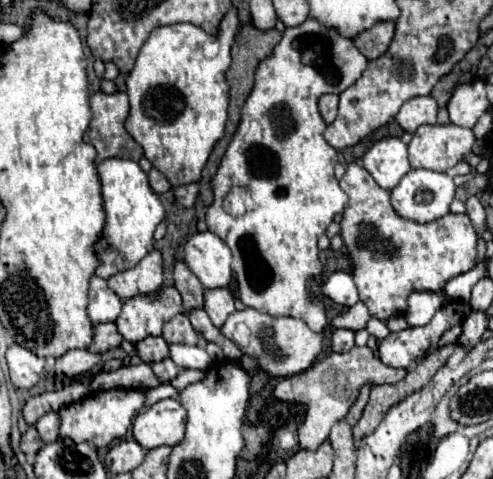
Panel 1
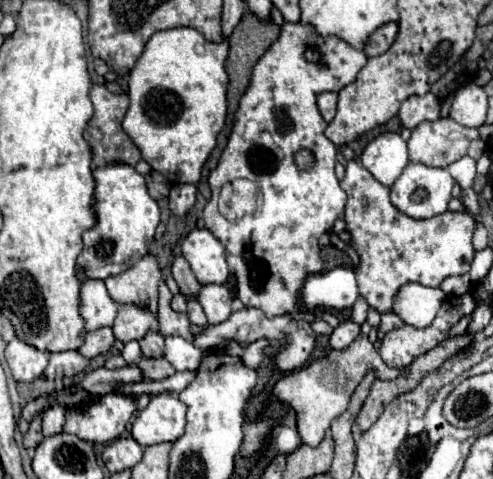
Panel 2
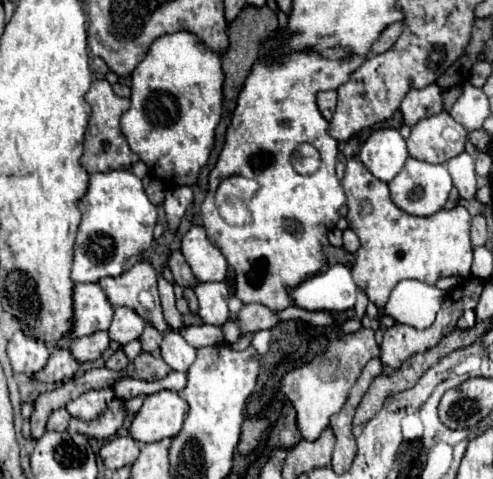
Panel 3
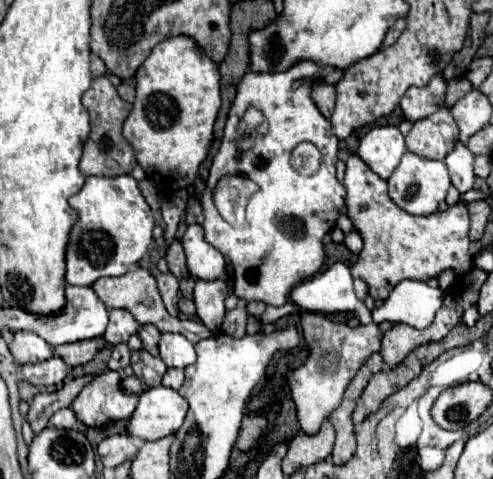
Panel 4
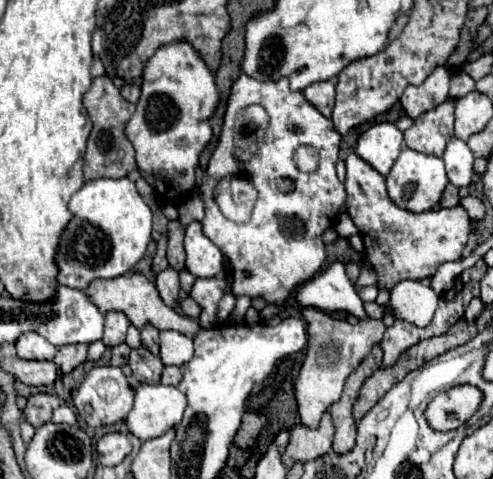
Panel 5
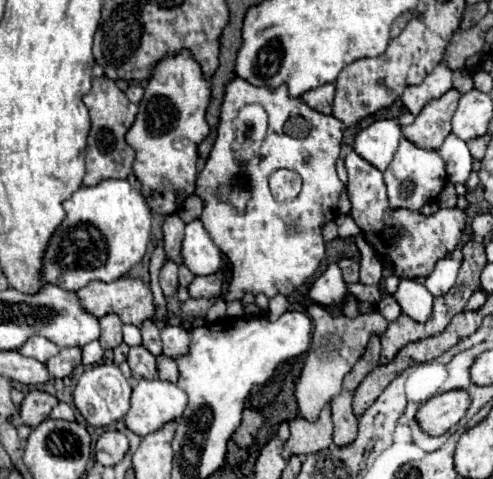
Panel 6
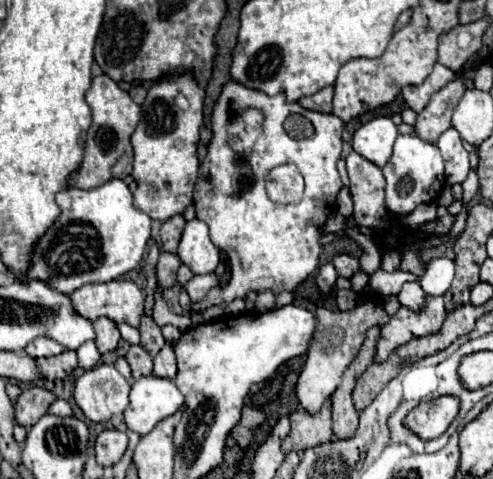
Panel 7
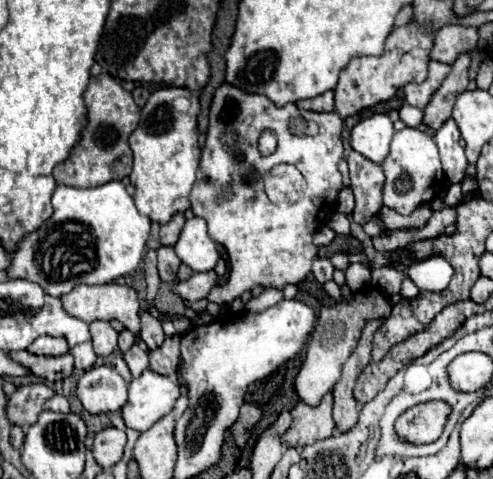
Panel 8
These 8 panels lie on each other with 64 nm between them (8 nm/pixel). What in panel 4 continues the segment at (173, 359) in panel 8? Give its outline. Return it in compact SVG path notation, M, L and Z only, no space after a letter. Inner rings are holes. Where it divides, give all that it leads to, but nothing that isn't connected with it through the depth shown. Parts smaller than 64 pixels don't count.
M168 368L168 372L166 372L164 378L162 378L162 384L168 386L168 388L178 390L178 388L184 384L184 372L178 370L178 368Z

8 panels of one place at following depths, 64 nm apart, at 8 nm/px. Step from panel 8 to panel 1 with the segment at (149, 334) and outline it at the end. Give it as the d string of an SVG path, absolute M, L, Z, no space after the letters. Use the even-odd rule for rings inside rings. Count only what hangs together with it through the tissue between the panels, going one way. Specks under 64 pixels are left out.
M148 336L136 344L136 354L142 358L142 362L152 364L152 362L160 362L160 360L168 358L170 350L168 350L168 344L164 342L162 336L158 336L158 338Z

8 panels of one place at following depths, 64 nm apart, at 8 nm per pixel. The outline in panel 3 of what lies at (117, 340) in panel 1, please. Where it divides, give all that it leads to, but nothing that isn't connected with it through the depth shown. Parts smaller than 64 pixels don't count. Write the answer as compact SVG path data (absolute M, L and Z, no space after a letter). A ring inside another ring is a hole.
M94 332L92 336L82 336L82 338L74 338L68 346L68 350L76 356L76 360L80 362L88 362L88 360L96 360L102 356L102 352L110 346L110 336L108 332Z

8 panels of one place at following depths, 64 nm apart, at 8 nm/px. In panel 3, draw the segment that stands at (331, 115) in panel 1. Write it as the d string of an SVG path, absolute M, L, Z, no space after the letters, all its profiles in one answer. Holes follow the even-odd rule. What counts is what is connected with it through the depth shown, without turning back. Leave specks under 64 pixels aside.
M336 90L318 92L318 96L316 96L318 108L320 108L322 116L324 116L328 122L332 120L332 114L334 114L334 110L336 110L336 100L338 100L338 94L336 94Z

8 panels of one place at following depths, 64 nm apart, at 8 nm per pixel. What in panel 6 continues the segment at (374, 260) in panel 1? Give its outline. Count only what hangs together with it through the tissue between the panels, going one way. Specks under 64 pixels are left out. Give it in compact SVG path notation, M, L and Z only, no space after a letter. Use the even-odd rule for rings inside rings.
M350 152L346 156L346 170L348 170L348 184L346 184L346 192L352 204L350 216L352 220L358 224L358 228L362 230L366 241L372 245L374 252L388 264L392 264L392 274L398 278L420 278L420 276L430 276L436 262L446 258L450 252L454 252L456 248L462 246L462 232L466 228L466 212L460 208L440 208L436 214L424 216L420 212L410 212L404 208L396 208L392 210L388 206L388 196L386 196L386 186L384 186L384 178L382 172L378 168L374 168L372 164L368 164L364 158L360 158L356 152Z

